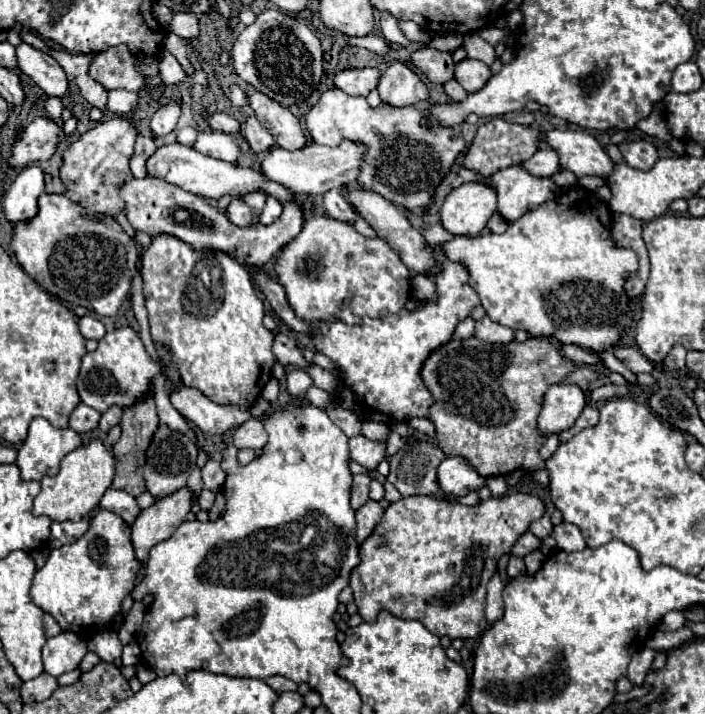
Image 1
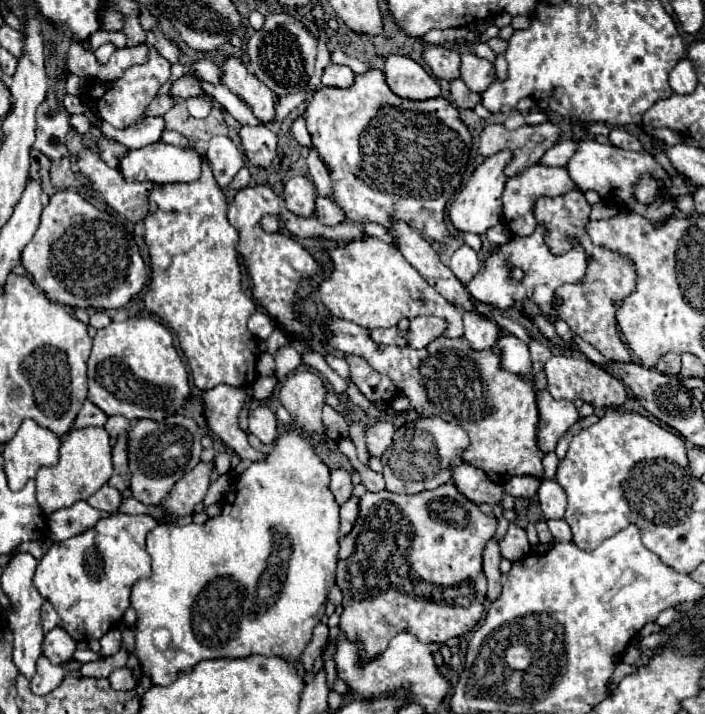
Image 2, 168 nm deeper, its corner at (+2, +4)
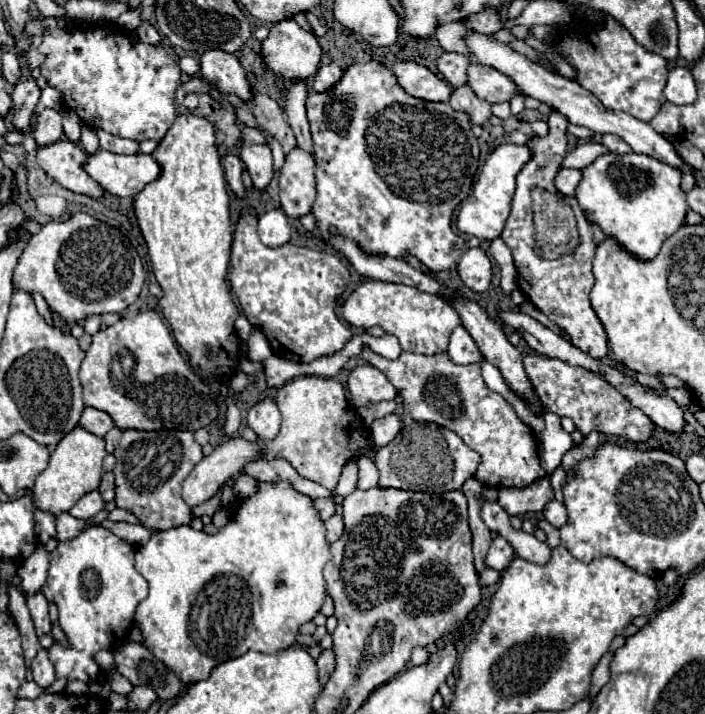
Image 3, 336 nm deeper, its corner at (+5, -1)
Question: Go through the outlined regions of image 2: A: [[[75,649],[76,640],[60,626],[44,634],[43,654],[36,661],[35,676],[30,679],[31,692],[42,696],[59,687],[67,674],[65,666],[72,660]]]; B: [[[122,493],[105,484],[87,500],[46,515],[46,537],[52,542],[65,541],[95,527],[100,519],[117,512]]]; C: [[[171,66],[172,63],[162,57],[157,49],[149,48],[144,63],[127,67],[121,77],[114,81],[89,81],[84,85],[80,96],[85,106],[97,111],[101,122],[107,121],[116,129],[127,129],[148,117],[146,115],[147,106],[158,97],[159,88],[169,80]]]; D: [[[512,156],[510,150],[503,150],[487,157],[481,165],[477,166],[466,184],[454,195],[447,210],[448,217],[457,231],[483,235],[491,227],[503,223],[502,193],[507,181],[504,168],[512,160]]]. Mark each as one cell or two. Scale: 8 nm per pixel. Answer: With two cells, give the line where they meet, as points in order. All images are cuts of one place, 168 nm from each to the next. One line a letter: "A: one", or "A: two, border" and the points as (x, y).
A: two, border (43, 654), (53, 662), (64, 666)
B: two, border (85, 500), (95, 508), (104, 510), (109, 514)
C: one
D: one

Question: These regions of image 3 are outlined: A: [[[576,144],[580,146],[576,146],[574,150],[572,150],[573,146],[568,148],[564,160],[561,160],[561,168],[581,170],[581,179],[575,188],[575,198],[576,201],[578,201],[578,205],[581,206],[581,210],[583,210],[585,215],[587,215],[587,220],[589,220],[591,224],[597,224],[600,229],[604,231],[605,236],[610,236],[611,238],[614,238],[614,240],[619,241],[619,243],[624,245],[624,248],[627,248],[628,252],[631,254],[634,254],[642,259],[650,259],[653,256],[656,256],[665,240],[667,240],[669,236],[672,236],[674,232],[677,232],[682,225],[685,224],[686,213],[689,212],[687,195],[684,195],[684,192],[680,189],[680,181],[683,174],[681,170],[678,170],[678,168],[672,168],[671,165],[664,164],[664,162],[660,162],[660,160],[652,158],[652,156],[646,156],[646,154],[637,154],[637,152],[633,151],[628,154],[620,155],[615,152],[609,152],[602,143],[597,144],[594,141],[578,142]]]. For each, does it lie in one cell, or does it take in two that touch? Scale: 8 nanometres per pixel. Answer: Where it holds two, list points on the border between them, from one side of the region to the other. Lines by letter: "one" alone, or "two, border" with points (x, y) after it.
A: two, border (608, 152), (605, 151), (596, 156), (580, 169)

